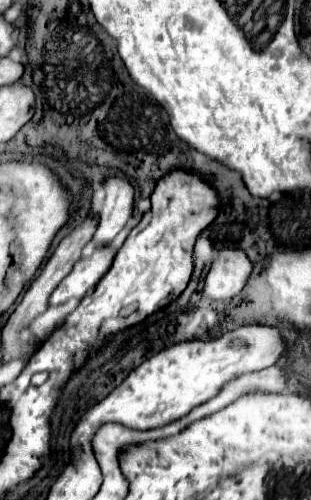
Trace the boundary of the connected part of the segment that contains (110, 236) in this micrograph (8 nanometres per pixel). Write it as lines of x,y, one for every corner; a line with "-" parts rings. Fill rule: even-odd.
110,178
94,192
90,216
98,218
98,226
92,236
92,242
96,246
108,246
124,228
132,216
132,202
134,188
124,178

